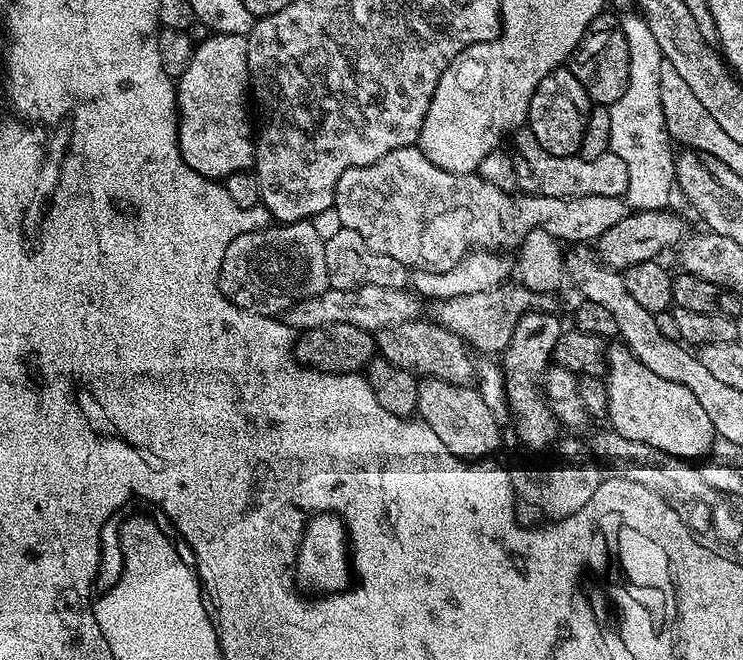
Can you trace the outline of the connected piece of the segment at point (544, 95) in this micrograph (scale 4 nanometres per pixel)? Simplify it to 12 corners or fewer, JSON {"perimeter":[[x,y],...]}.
{"perimeter":[[567,67],[534,90],[526,126],[555,156],[579,153],[594,105]]}

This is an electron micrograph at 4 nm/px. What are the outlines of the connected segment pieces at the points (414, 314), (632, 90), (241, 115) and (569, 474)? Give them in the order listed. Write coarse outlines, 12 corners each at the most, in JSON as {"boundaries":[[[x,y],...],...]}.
{"boundaries":[[[327,288],[283,313],[300,332],[346,322],[375,334],[417,319],[408,288]],[[643,16],[619,21],[630,55],[608,108],[624,198],[663,211],[676,157],[660,101],[665,59]],[[209,35],[175,81],[186,166],[256,163],[248,38]],[[572,456],[553,468],[512,468],[516,514],[563,522],[598,490],[602,473]]]}

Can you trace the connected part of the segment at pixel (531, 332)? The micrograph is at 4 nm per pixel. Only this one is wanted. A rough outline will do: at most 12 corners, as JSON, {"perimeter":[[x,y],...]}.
{"perimeter":[[527,312],[502,353],[516,432],[548,448],[558,421],[538,385],[562,325]]}

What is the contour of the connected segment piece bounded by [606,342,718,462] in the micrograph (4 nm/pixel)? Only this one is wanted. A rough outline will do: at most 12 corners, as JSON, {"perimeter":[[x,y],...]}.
{"perimeter":[[606,352],[611,431],[681,460],[718,437],[702,402]]}

